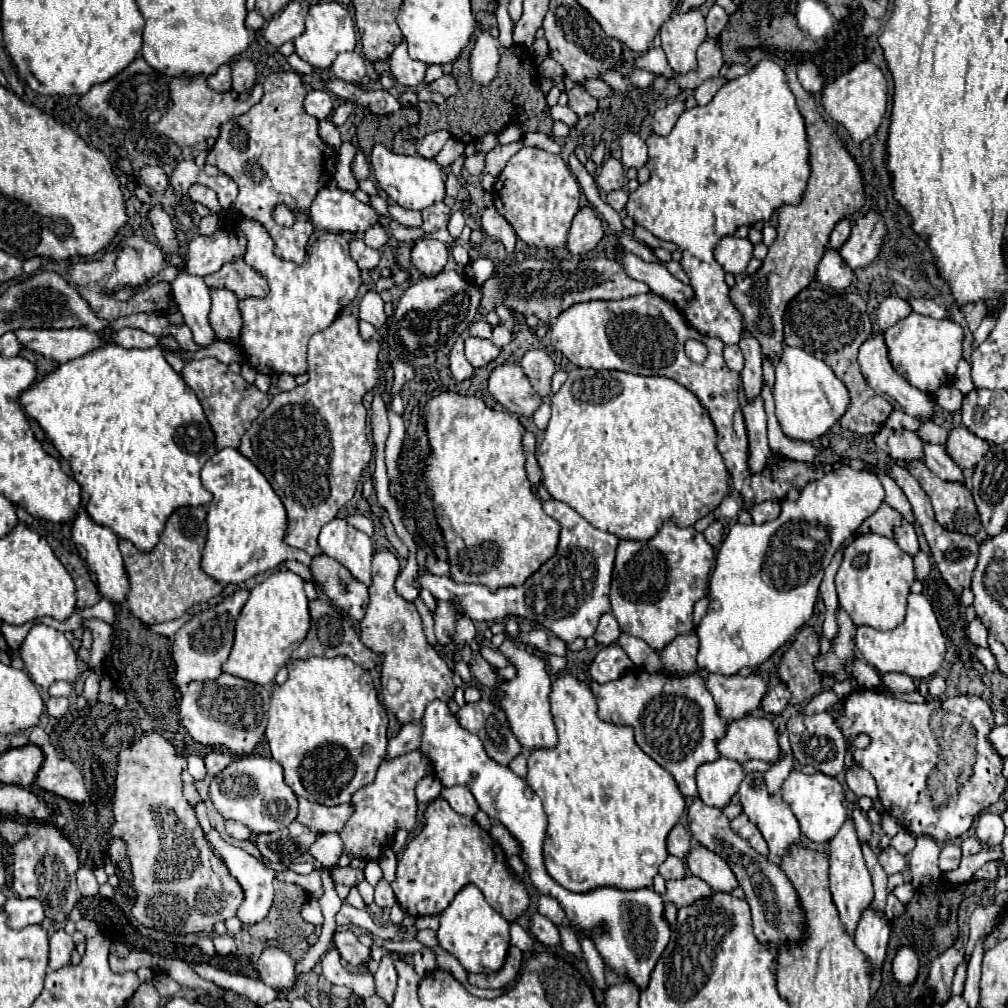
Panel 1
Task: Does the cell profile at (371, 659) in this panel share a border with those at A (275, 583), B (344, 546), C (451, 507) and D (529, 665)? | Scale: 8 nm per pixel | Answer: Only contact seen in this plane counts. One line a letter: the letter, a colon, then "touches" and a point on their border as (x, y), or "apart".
A: touches (306, 633)
B: apart
C: apart
D: apart

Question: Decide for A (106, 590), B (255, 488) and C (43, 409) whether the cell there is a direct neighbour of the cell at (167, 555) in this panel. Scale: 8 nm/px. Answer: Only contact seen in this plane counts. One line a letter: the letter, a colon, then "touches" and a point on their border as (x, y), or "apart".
A: touches (125, 569)
B: touches (202, 552)
C: touches (162, 529)

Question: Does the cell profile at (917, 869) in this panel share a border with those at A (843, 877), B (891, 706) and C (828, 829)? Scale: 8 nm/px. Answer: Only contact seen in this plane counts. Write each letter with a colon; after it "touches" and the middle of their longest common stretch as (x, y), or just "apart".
A: apart
B: touches (931, 837)
C: apart

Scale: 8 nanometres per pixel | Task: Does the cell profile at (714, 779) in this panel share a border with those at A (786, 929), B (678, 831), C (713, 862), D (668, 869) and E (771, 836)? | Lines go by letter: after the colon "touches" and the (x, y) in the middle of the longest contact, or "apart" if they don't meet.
A: touches (708, 804)
B: apart
C: apart
D: apart
E: touches (740, 783)

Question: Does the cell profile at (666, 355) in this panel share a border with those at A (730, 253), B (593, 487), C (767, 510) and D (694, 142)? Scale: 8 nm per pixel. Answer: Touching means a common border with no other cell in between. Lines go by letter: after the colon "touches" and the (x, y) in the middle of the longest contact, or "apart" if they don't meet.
A: apart
B: touches (682, 386)
C: touches (764, 500)
D: touches (701, 332)

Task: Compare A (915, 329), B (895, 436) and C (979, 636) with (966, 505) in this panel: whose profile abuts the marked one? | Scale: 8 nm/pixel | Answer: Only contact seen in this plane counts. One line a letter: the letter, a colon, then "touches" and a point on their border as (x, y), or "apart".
A: apart
B: touches (914, 459)
C: apart

